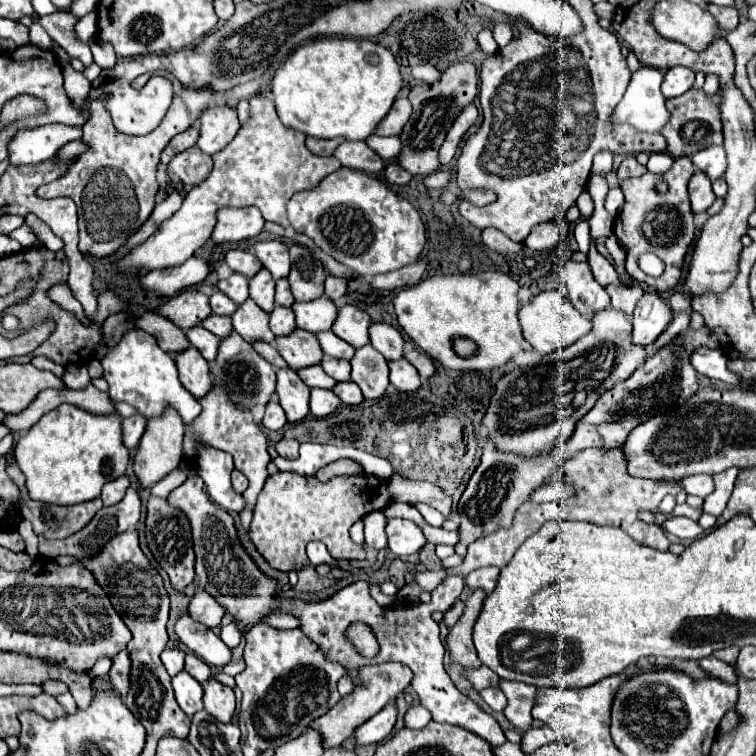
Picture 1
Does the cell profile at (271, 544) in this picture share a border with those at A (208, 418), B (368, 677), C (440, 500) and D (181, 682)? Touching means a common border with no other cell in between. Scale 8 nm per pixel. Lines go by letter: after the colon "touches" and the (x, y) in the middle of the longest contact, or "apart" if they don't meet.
A: touches (255, 503)
B: apart
C: touches (389, 491)
D: apart

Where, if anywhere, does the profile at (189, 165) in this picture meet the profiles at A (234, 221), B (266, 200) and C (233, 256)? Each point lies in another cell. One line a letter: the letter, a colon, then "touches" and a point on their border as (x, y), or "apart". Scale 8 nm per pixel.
A: apart
B: touches (208, 174)
C: apart

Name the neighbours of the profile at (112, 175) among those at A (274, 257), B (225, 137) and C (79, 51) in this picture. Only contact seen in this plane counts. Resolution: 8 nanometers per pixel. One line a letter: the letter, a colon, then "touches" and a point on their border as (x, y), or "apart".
A: apart
B: touches (203, 109)
C: apart

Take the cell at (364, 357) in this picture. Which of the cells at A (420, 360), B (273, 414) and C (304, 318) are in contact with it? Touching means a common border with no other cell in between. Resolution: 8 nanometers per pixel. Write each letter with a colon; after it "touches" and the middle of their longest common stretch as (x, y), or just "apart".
A: apart
B: apart
C: apart

